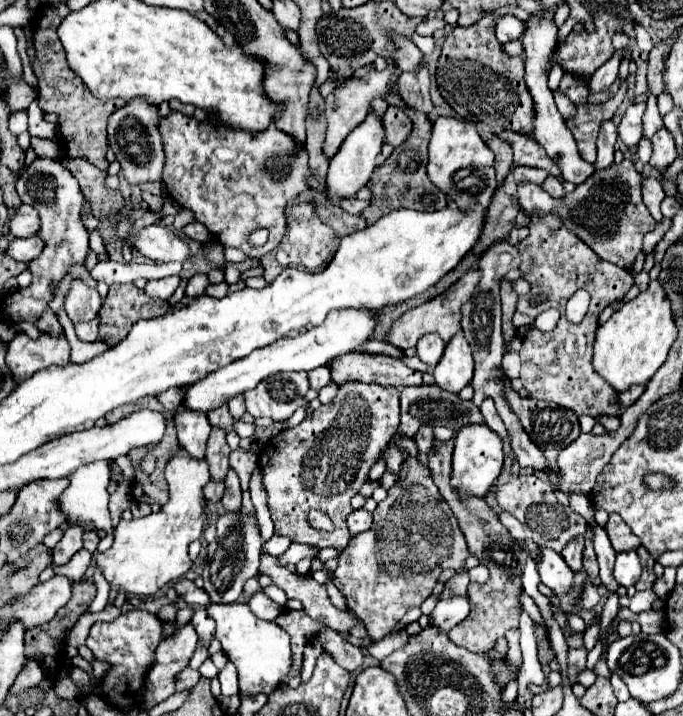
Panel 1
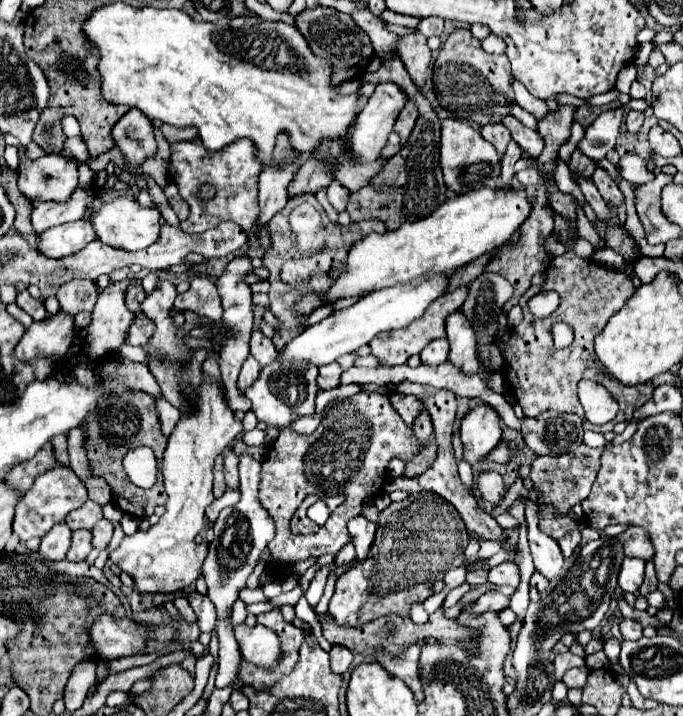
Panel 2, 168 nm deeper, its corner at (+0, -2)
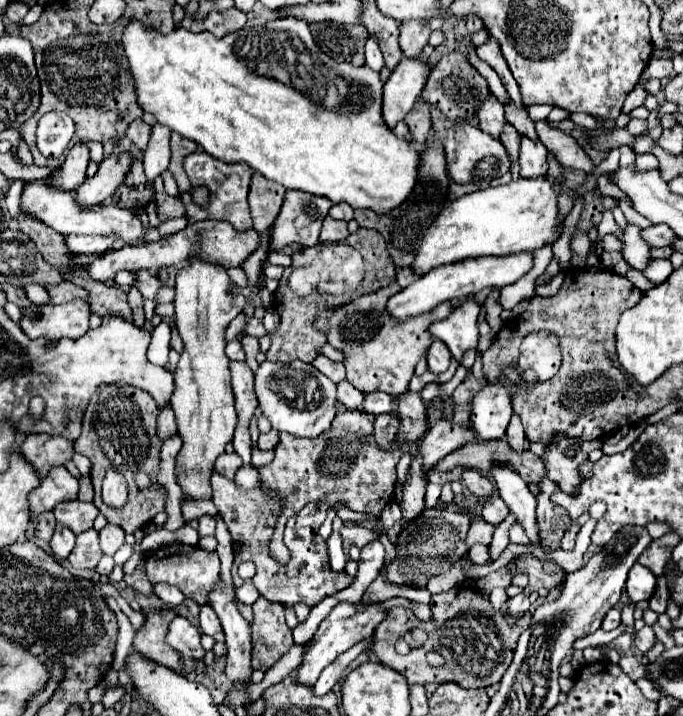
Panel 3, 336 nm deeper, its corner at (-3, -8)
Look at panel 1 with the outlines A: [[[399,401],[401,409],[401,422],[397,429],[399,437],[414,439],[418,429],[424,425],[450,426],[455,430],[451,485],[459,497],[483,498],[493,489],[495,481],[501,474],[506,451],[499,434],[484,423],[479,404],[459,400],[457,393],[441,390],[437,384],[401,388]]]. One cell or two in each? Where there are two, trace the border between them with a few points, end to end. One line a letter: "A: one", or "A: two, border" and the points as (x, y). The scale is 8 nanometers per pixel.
A: two, border (483, 423), (468, 423), (462, 425), (456, 432)

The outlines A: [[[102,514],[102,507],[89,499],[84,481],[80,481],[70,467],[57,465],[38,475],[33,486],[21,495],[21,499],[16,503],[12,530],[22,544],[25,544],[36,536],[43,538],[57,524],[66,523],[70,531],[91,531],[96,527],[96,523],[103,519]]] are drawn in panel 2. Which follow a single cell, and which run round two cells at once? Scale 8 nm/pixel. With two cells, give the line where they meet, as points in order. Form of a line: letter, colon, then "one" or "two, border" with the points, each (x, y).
A: two, border (89, 499), (81, 506), (73, 509), (65, 517), (66, 522)

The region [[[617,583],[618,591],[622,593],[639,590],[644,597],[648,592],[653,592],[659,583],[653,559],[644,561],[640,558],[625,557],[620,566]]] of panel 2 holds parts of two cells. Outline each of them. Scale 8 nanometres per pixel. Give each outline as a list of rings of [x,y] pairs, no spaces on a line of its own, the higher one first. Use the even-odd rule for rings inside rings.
[[[625,557],[617,578],[618,591],[636,592],[645,577],[645,561],[640,558]]]
[[[653,559],[645,561],[645,577],[640,585],[639,592],[641,596],[645,596],[648,592],[653,592],[657,589],[659,581],[655,574],[655,564]]]

